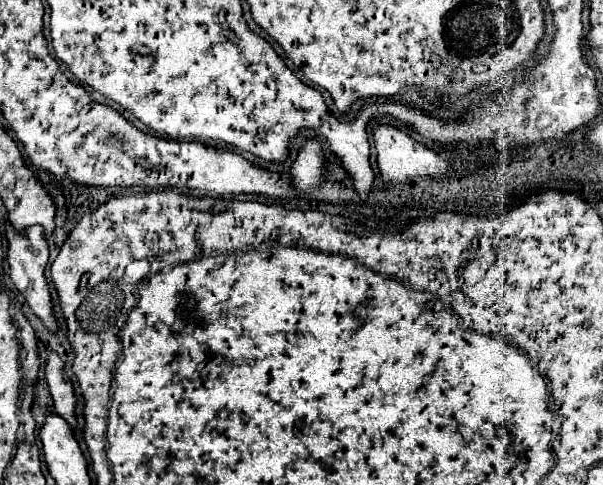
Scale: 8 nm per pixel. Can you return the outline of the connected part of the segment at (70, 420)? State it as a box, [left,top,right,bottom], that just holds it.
[45,354,77,430]

